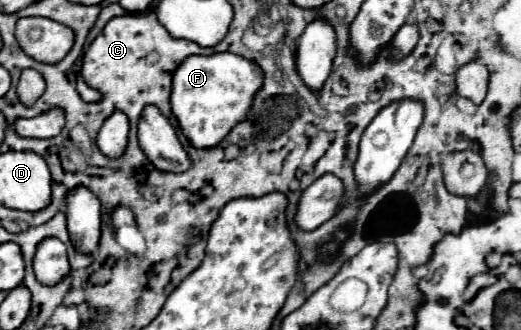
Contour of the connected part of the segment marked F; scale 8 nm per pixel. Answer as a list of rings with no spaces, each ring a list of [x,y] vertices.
[[[229,51],[187,57],[173,73],[171,107],[189,143],[197,149],[217,147],[217,143],[221,143],[221,139],[225,139],[225,135],[249,113],[263,77],[255,61]]]

